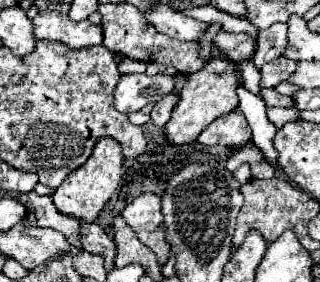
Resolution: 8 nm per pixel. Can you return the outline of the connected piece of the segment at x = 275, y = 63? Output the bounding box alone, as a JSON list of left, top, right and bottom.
[261,56,295,88]

